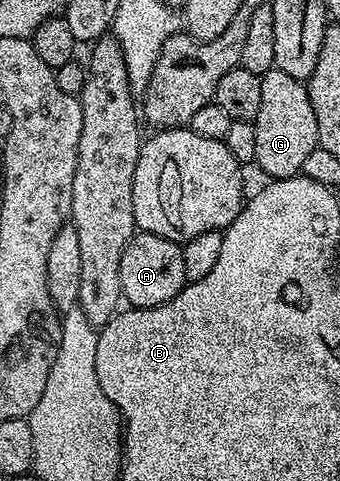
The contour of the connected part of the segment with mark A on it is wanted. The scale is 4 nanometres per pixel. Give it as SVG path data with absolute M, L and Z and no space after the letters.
M136 231L121 254L123 300L132 308L152 308L169 302L188 283L180 241L161 238L152 232Z

